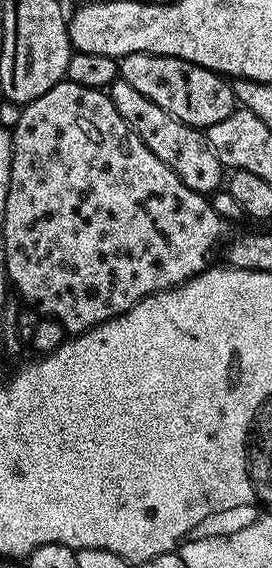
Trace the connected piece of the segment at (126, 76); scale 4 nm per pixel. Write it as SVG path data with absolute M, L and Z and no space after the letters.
M136 52L120 59L118 72L121 81L132 84L140 96L148 96L152 104L160 104L164 112L189 126L205 128L220 124L236 108L233 85L223 75L188 60Z

